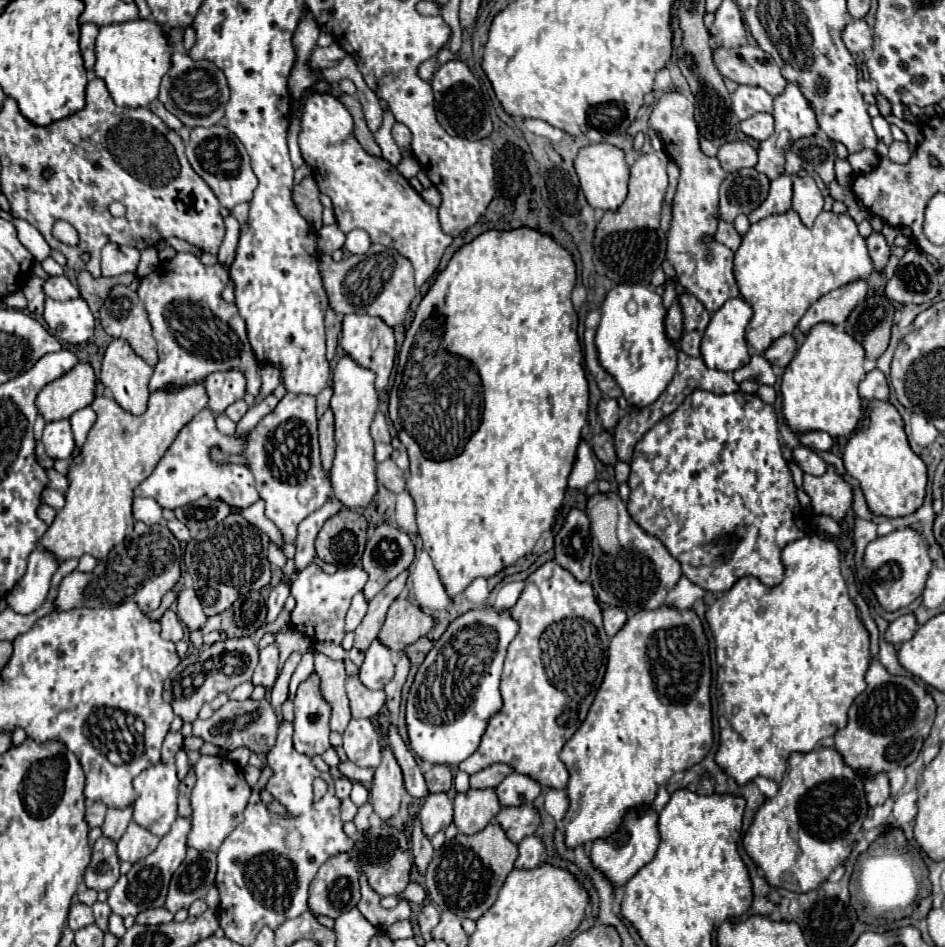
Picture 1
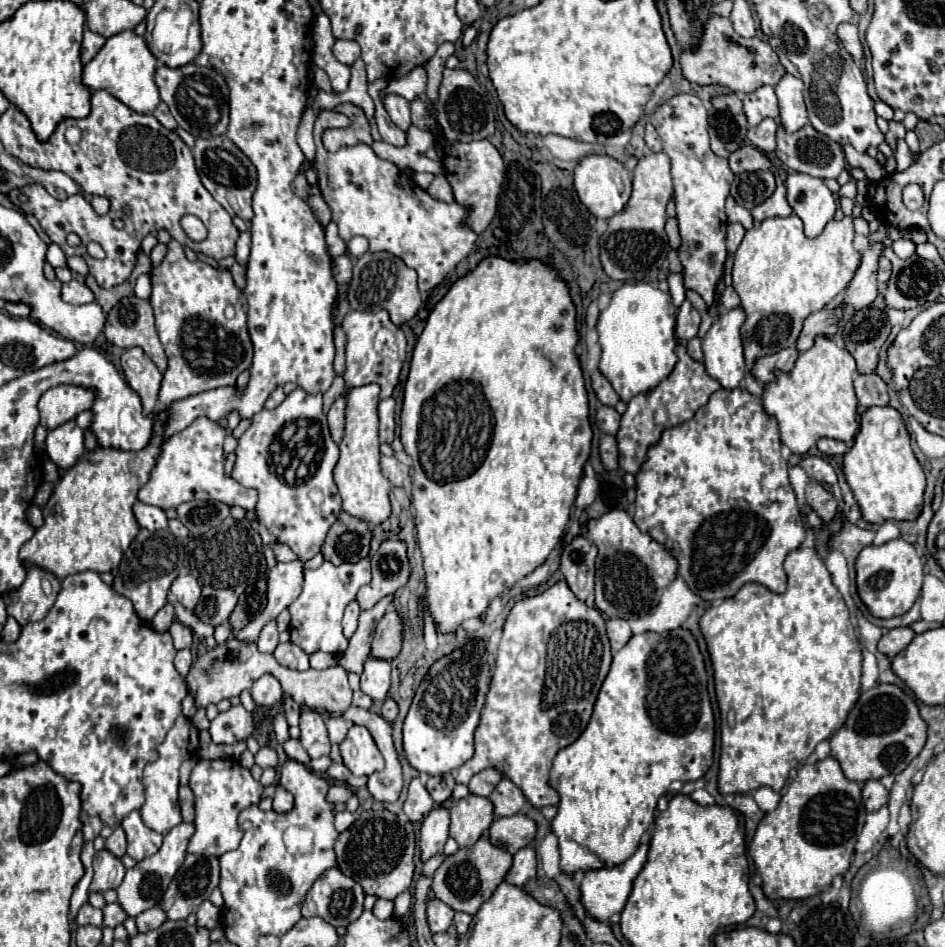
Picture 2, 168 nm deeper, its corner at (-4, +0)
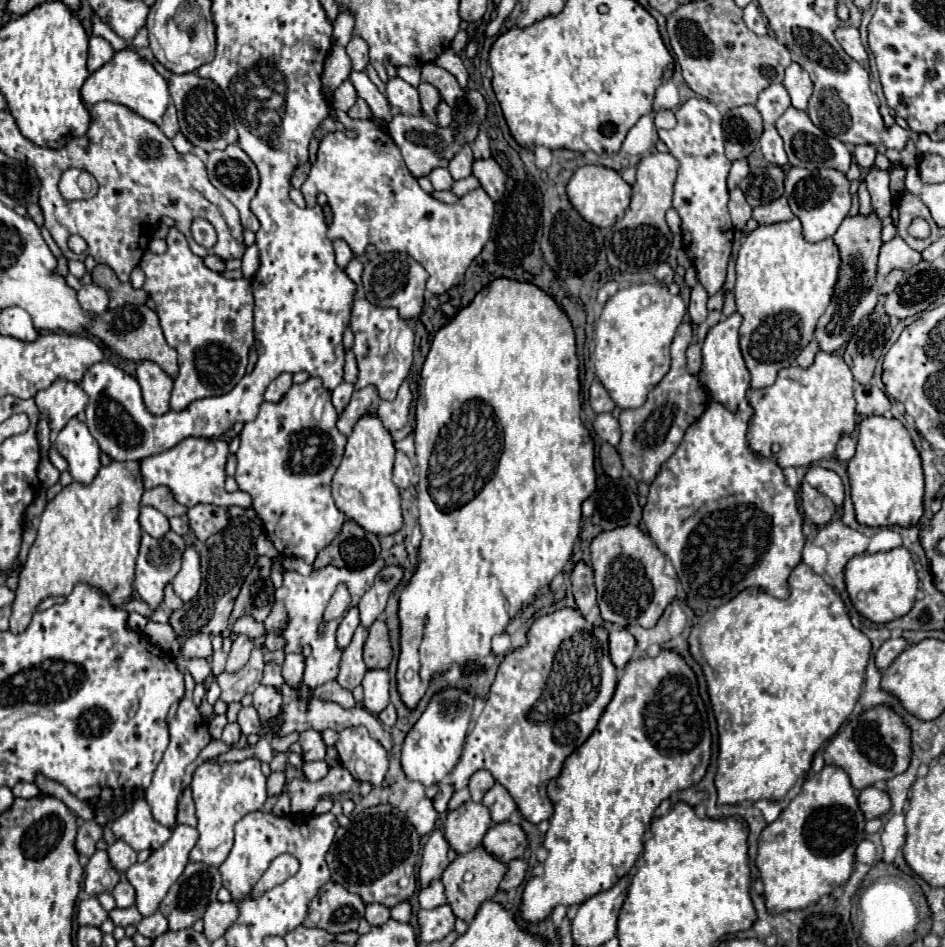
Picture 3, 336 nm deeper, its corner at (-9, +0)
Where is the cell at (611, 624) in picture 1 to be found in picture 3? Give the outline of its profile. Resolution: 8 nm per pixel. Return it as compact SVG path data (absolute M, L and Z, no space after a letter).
M620 628L616 632L610 632L608 648L610 648L610 660L612 660L612 664L616 666L618 672L622 672L624 666L634 658L636 640L632 638L632 634L628 634L626 628Z

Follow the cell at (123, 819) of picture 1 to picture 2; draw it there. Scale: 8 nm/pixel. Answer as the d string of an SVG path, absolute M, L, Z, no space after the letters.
M121 826L113 828L111 836L105 838L105 848L109 852L113 852L117 858L121 858L125 854L125 848L127 848L127 838L125 838L125 830Z

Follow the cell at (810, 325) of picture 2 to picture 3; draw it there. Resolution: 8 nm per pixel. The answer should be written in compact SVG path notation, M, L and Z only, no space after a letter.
M872 212L870 216L848 216L844 218L840 230L834 234L834 244L838 246L840 252L840 272L838 272L838 282L834 286L834 294L832 300L826 308L826 312L822 314L822 318L818 320L816 326L816 340L820 344L822 352L836 352L840 350L852 336L854 328L858 326L858 322L862 320L862 316L870 314L876 308L878 302L878 254L882 248L882 220L878 218L876 212Z

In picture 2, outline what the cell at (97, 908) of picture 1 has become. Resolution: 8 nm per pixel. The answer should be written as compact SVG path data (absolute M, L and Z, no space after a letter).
M107 904L103 908L103 926L107 926L107 928L115 928L117 924L123 924L125 918L127 918L127 914L119 904Z

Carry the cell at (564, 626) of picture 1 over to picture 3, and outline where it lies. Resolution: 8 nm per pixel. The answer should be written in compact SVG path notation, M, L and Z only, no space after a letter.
M564 608L554 614L538 618L528 630L528 642L508 654L500 664L496 680L490 688L482 716L476 728L466 738L464 752L450 774L450 784L454 790L467 787L468 778L476 770L490 770L494 780L500 782L514 798L518 812L532 824L550 820L552 802L548 802L546 786L550 778L556 778L562 770L564 760L588 740L588 736L598 726L612 694L616 690L618 670L608 658L608 634L604 628L588 624L578 610Z

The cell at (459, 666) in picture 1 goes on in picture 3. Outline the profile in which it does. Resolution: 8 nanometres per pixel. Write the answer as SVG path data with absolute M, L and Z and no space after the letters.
M454 688L440 692L430 700L426 712L408 732L402 746L400 764L410 782L420 782L428 788L448 778L448 774L454 770L464 750L472 706L474 706L474 696L462 690L454 690Z

